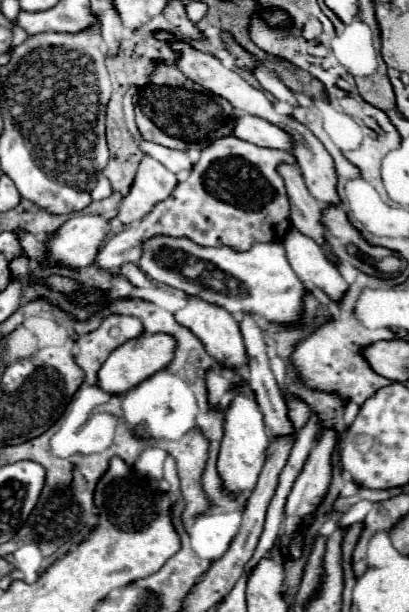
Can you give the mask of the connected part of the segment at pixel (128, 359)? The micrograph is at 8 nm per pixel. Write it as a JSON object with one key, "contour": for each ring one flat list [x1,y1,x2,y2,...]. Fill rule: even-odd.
{"contour":[[142,334,134,340,128,340,126,344,118,346,98,370,98,388,112,396,132,390,134,386,138,386,158,370,166,368,174,356,174,348,176,348,176,342,168,334]]}

